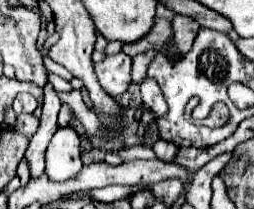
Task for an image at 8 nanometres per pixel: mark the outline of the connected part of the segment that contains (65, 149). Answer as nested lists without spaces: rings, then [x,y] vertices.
[[[73,126],[59,128],[53,134],[45,154],[45,160],[47,160],[45,172],[49,174],[49,178],[61,182],[65,178],[73,178],[73,174],[81,170],[83,162],[79,158],[79,142],[81,140]]]

